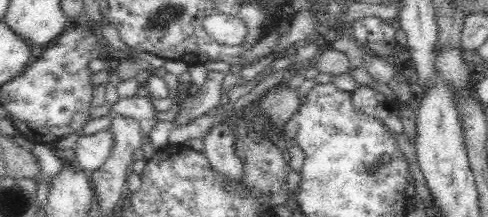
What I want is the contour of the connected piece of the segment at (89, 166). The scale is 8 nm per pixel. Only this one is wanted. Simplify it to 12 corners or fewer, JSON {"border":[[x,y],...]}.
{"border":[[111,128],[80,136],[71,162],[90,174],[105,164],[114,148]]}

